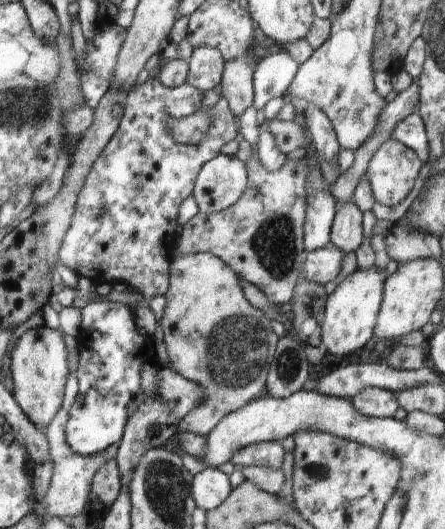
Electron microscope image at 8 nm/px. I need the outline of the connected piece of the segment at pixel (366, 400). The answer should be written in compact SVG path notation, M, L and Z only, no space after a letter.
M365 387L350 399L356 411L365 416L394 418L399 403L393 392L373 387Z

